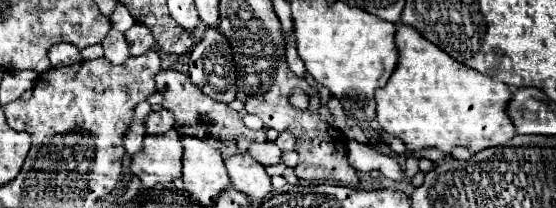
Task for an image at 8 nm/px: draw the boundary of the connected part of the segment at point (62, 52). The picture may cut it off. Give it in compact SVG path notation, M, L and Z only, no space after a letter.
M58 43L58 45L50 47L48 57L50 57L52 67L66 67L66 65L78 63L82 59L80 51L74 45L70 45L70 43Z

